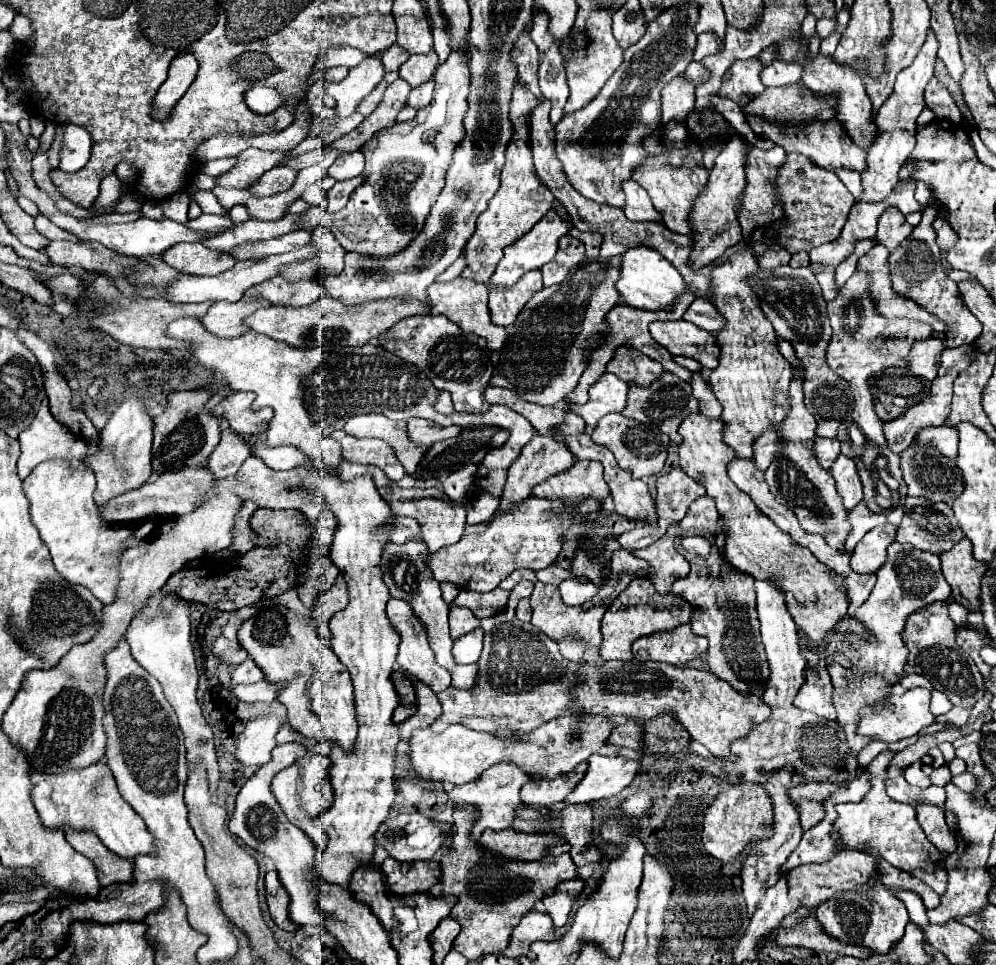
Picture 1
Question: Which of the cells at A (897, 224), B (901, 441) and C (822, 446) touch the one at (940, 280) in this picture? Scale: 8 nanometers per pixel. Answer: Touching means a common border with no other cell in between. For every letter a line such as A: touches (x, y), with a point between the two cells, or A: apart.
A: touches (903, 240)
B: touches (959, 346)
C: apart

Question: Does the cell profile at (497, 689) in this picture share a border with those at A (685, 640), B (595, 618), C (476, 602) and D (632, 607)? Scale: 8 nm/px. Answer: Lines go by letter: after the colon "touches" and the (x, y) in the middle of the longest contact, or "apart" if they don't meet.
A: touches (660, 661)
B: touches (543, 631)
C: touches (473, 612)
D: touches (618, 658)

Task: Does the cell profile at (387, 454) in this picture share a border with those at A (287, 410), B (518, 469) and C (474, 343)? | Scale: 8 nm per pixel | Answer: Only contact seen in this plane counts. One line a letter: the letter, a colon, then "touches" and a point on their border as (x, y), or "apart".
A: touches (338, 442)
B: apart
C: apart

